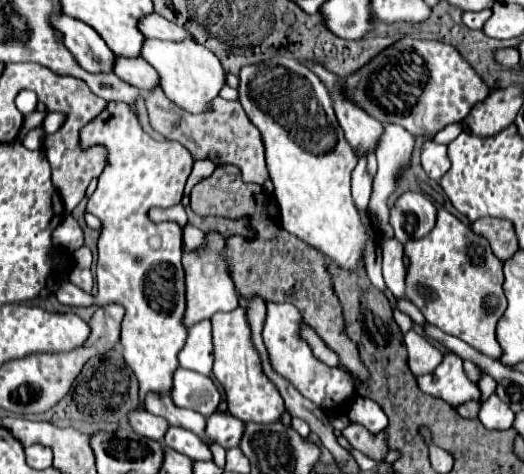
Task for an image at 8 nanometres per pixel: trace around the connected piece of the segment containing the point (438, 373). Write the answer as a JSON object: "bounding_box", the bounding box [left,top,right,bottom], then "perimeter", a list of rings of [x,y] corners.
{"bounding_box":[418,353,482,407],"perimeter":[[[454,353],[442,357],[442,363],[422,377],[418,377],[418,385],[424,393],[442,397],[446,403],[454,407],[468,401],[480,401],[482,393],[478,385],[470,383],[462,371],[462,359]]]}

